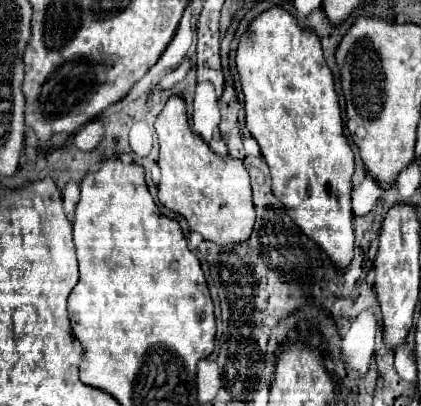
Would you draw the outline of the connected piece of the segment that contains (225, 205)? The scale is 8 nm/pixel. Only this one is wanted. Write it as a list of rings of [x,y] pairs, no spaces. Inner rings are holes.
[[[172,96],[166,102],[164,110],[156,118],[156,134],[160,144],[158,166],[162,172],[158,186],[160,202],[182,214],[188,220],[190,230],[202,234],[204,240],[230,244],[250,238],[254,226],[254,204],[250,176],[244,162],[232,156],[216,154],[202,140],[202,136],[190,128],[186,100],[182,96]]]

